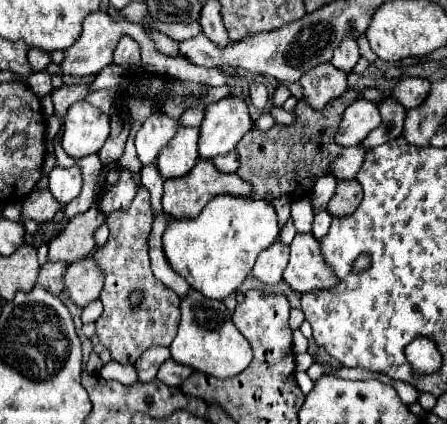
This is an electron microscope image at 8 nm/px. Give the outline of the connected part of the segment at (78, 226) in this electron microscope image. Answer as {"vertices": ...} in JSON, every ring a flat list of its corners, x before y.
{"vertices":[[96,204,90,210,76,214,68,226,50,242,48,260,74,264,82,258,88,258,96,246,92,234,100,224,104,224,104,218,100,218]]}

